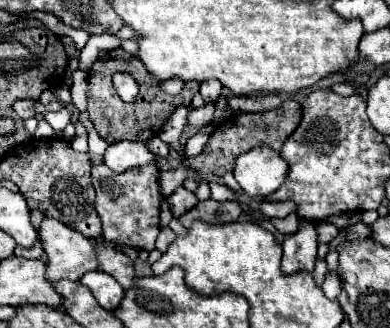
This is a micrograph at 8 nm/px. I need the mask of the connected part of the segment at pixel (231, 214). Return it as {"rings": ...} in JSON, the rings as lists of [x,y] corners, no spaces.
{"rings":[[[208,199],[208,201],[200,201],[192,211],[180,215],[178,221],[184,227],[190,227],[192,219],[202,219],[210,223],[230,223],[230,221],[238,221],[240,215],[242,215],[242,207],[236,201],[218,203],[214,199]]]}

